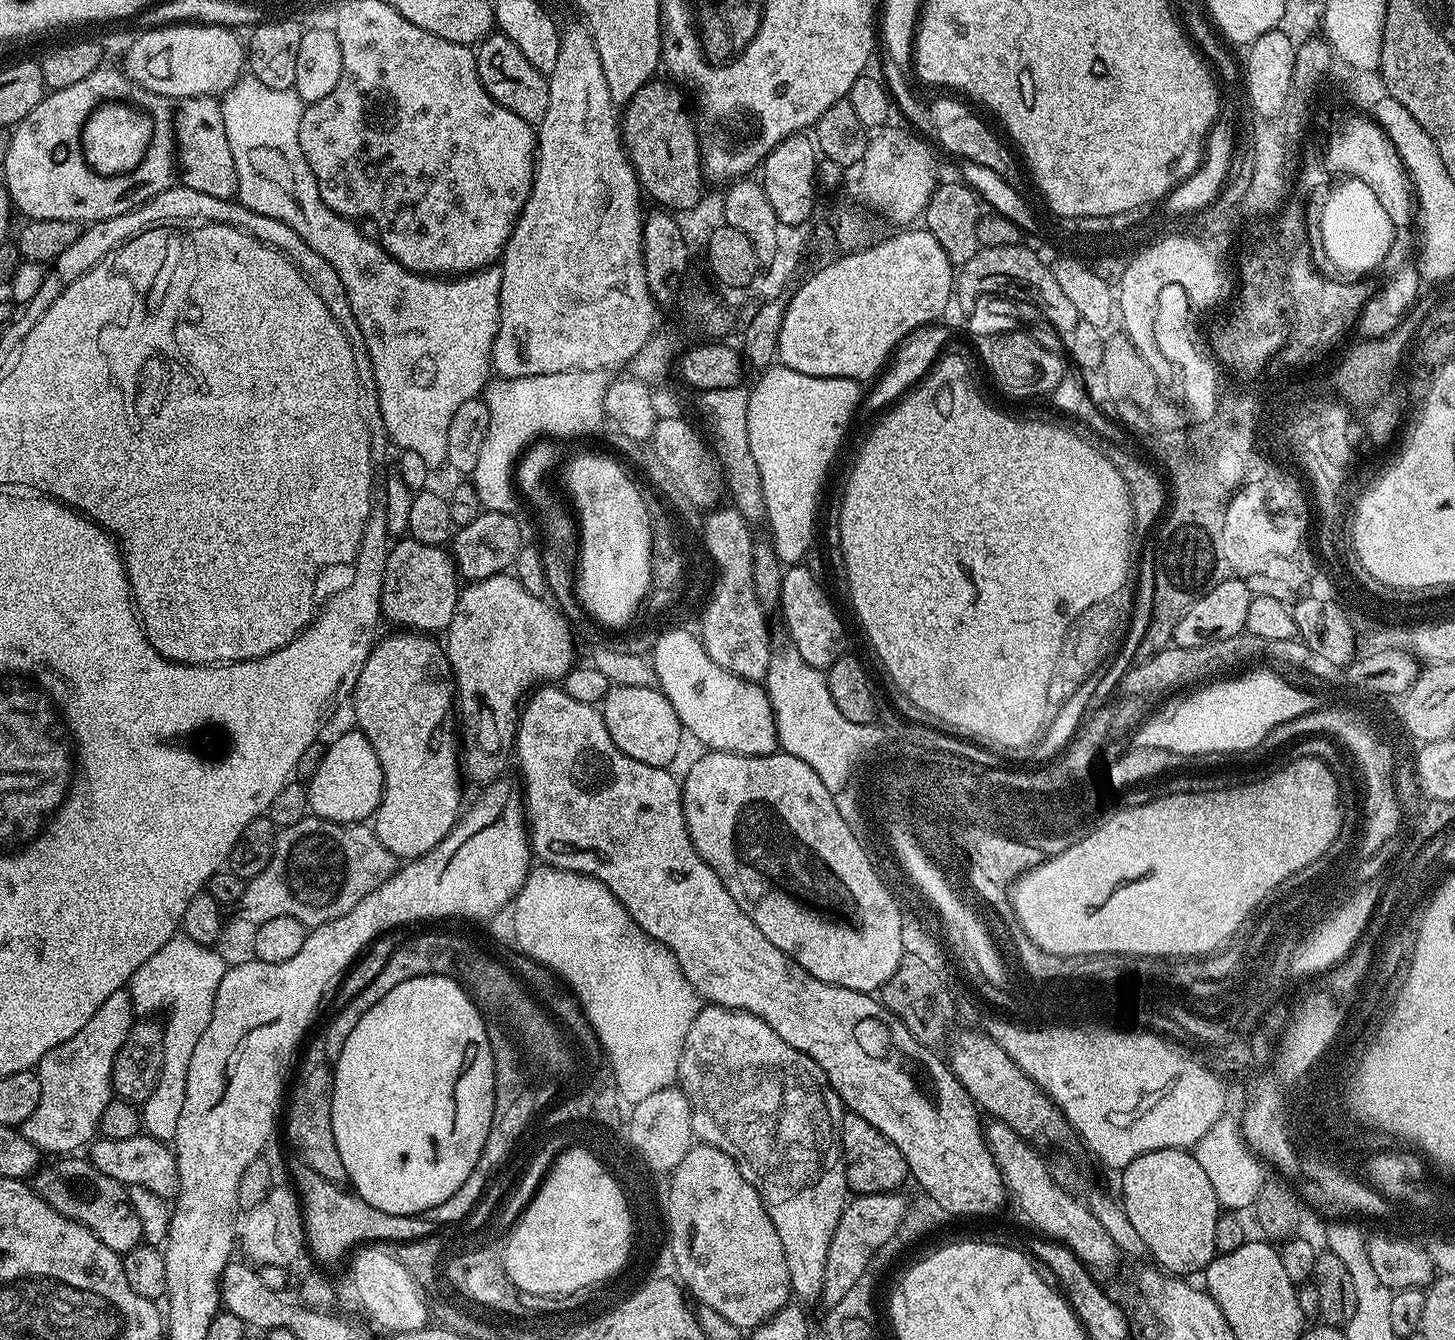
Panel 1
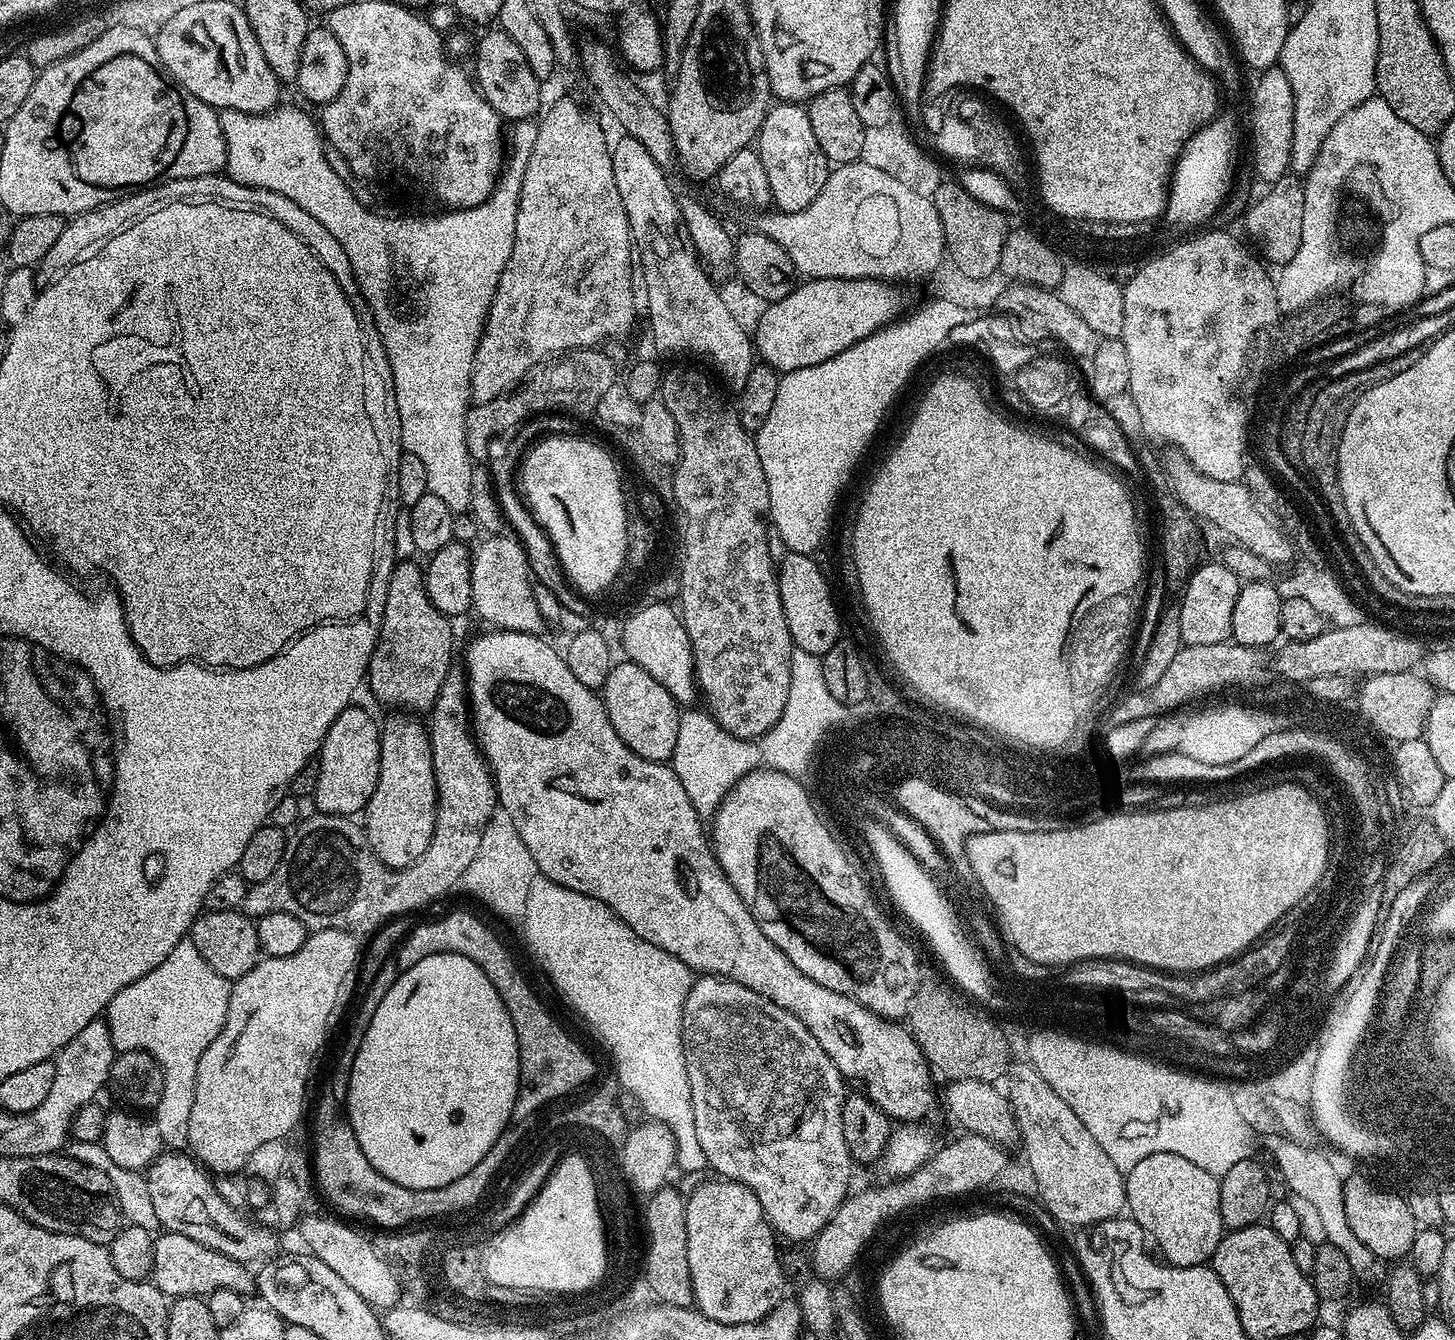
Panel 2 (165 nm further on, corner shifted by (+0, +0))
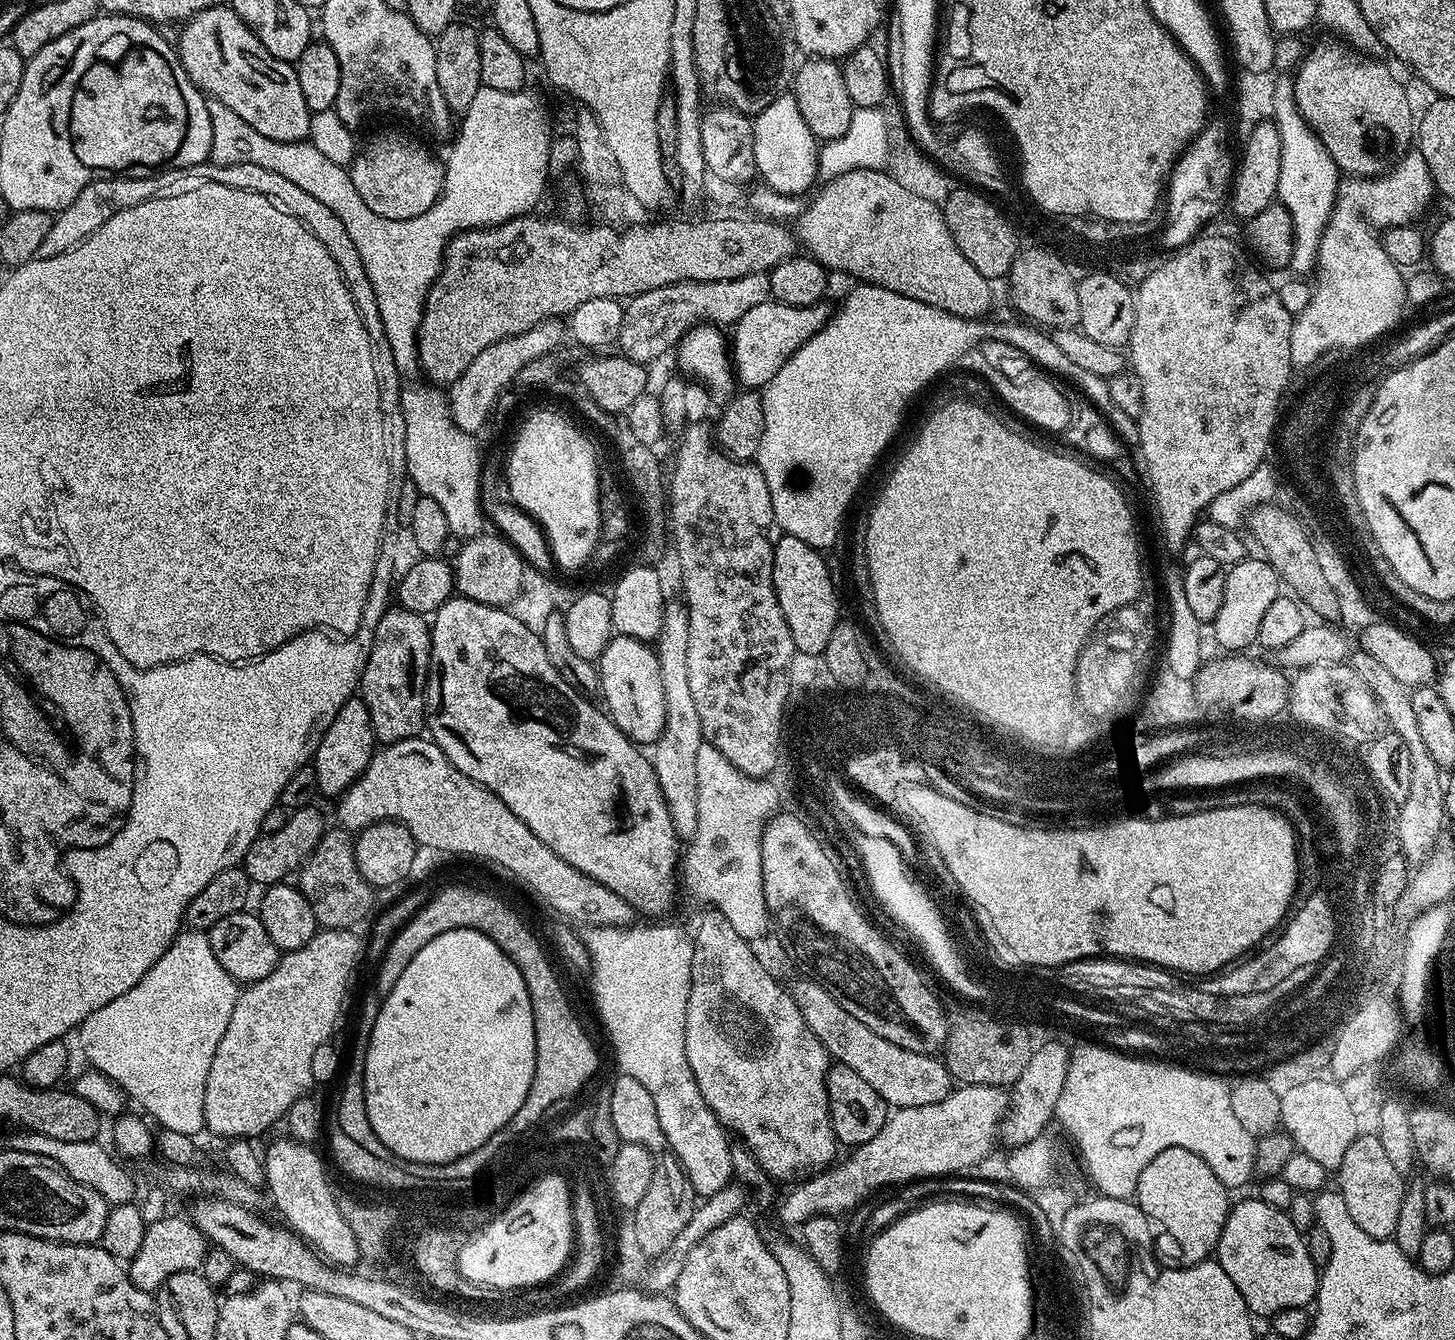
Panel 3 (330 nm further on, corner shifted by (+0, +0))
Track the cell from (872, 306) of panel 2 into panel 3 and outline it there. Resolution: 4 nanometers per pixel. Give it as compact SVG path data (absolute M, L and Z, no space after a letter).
M769 302L754 306L734 325L730 332L730 353L737 381L745 389L763 389L811 336L818 334L830 319L827 303L810 306L786 306Z

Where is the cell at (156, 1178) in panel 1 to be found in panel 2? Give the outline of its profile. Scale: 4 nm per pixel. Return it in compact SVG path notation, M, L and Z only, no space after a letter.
M180 1150L162 1151L147 1167L144 1181L164 1232L186 1234L186 1238L241 1262L264 1262L277 1251L275 1234L268 1228L255 1228L241 1209L230 1206L218 1194L213 1177L191 1155Z

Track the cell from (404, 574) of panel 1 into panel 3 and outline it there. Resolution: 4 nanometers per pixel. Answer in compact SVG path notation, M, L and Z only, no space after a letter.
M399 606L389 607L374 630L368 661L360 676L359 699L370 714L372 734L385 745L421 735L426 724L424 697L430 679L432 629L429 621Z

